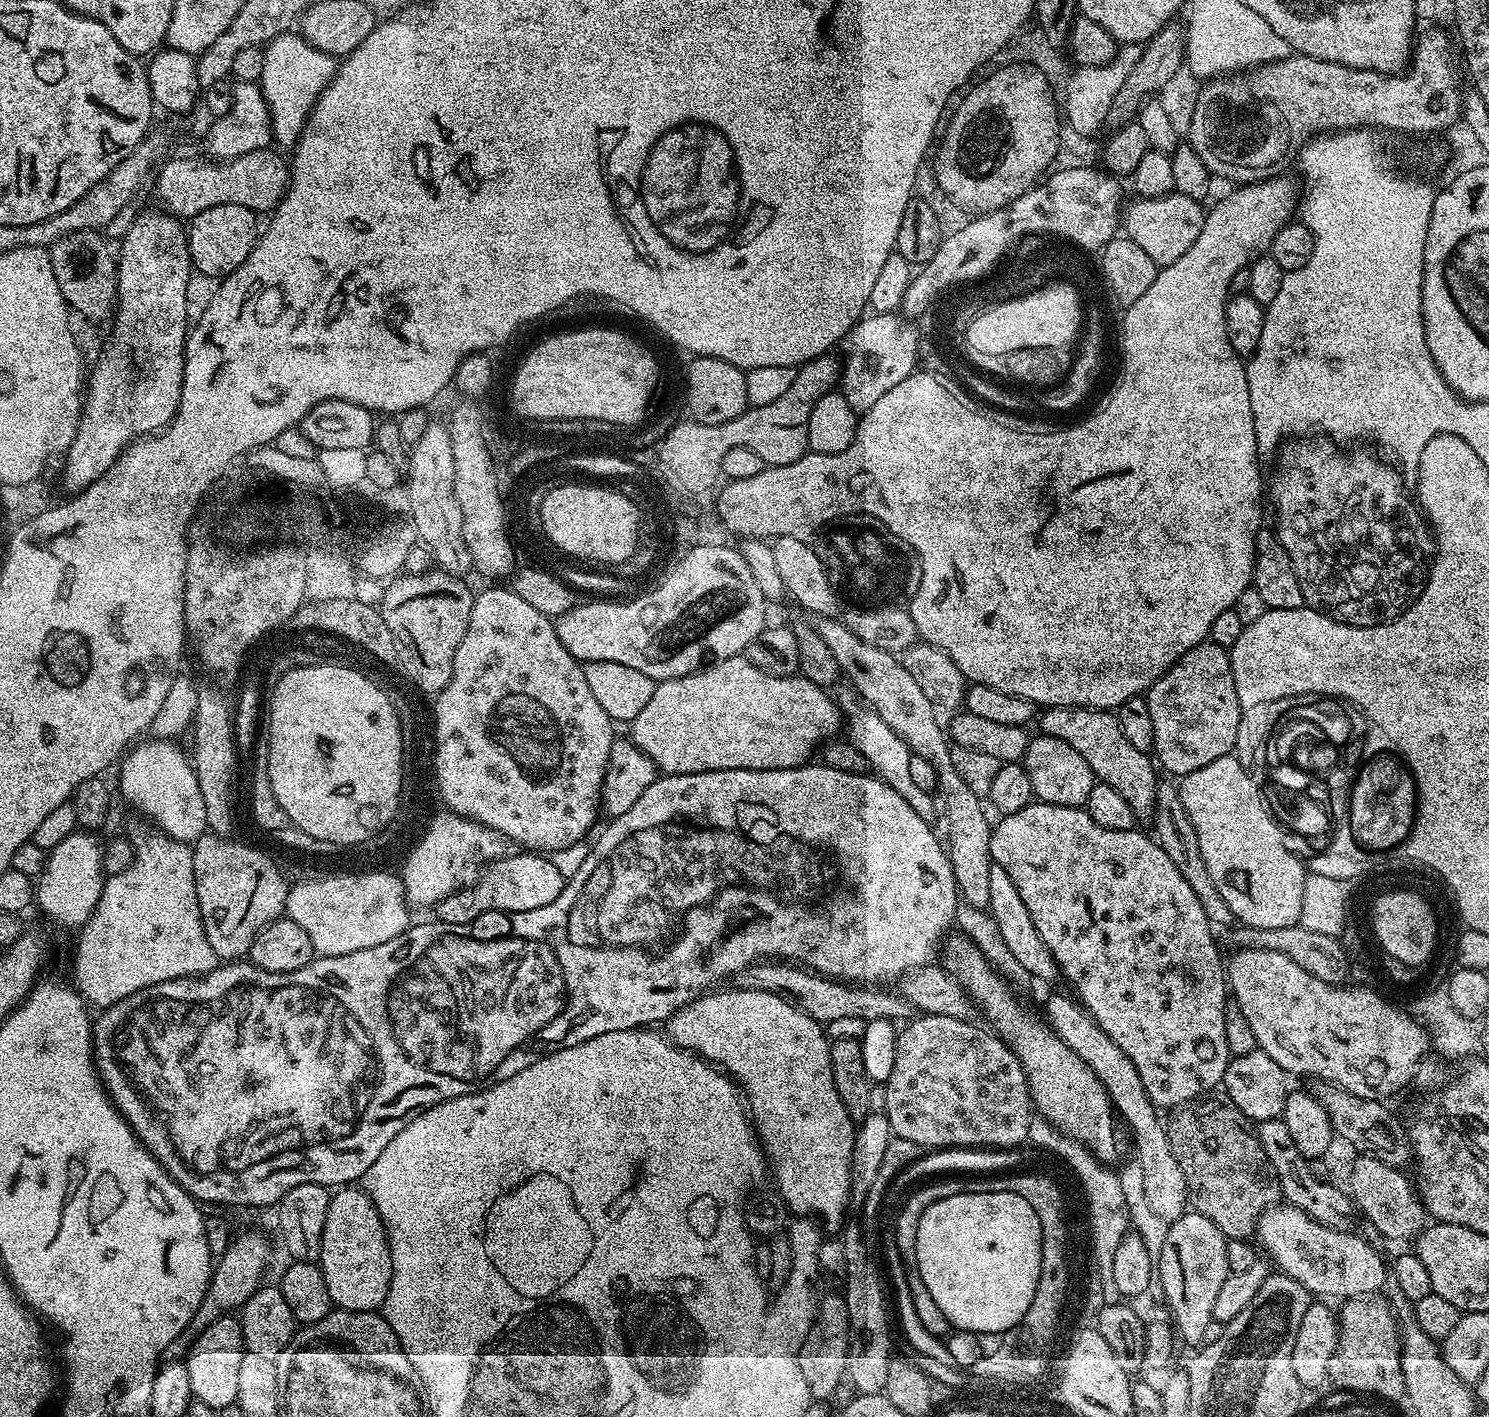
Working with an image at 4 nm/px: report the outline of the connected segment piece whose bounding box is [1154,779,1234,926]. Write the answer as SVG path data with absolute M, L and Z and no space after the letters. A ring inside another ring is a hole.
M1161 779L1156 786L1155 839L1160 848L1166 850L1166 854L1170 854L1170 862L1174 862L1174 866L1178 866L1178 874L1182 874L1182 878L1186 878L1190 890L1194 890L1194 894L1198 894L1198 902L1202 902L1202 910L1206 910L1206 918L1216 926L1219 924L1231 925L1234 920L1232 911L1230 906L1226 906L1226 898L1222 898L1222 894L1218 894L1218 886L1214 886L1214 878L1210 878L1210 870L1206 870L1202 850L1198 847L1198 834L1182 806L1179 787L1171 779L1168 780Z

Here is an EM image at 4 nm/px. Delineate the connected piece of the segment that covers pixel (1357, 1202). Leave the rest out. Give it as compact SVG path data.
M1360 1154L1354 1164L1354 1179L1348 1183L1352 1203L1388 1240L1408 1240L1420 1235L1430 1217L1424 1210L1417 1189L1399 1168L1391 1168L1378 1158Z

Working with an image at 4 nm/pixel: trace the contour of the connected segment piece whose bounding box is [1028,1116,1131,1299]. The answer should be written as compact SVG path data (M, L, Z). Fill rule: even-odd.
M1035 1117L1028 1127L1028 1140L1031 1143L1052 1150L1058 1154L1071 1167L1071 1173L1083 1180L1085 1198L1088 1206L1088 1217L1090 1219L1090 1239L1092 1239L1093 1252L1100 1265L1104 1265L1103 1279L1106 1282L1106 1296L1109 1299L1117 1298L1121 1294L1114 1281L1114 1256L1118 1250L1119 1244L1129 1233L1131 1227L1130 1214L1126 1197L1122 1191L1122 1184L1119 1175L1106 1165L1103 1161L1097 1159L1087 1147L1071 1136L1060 1132L1053 1127L1043 1117Z

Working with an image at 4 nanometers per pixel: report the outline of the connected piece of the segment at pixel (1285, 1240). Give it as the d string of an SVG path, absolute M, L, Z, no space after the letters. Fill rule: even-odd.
M1281 1202L1262 1213L1256 1221L1254 1236L1259 1247L1272 1255L1271 1263L1276 1263L1283 1275L1294 1278L1316 1298L1371 1296L1383 1289L1389 1272L1386 1260L1384 1264L1370 1241L1355 1236L1352 1230L1320 1224L1310 1214L1287 1202Z

